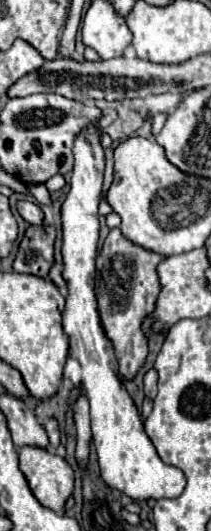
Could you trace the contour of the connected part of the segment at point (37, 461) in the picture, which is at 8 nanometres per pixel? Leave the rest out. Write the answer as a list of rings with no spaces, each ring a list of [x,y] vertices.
[[[21,447],[19,467],[27,477],[27,483],[37,501],[57,513],[63,511],[65,501],[73,493],[73,469],[71,465],[47,449]]]

